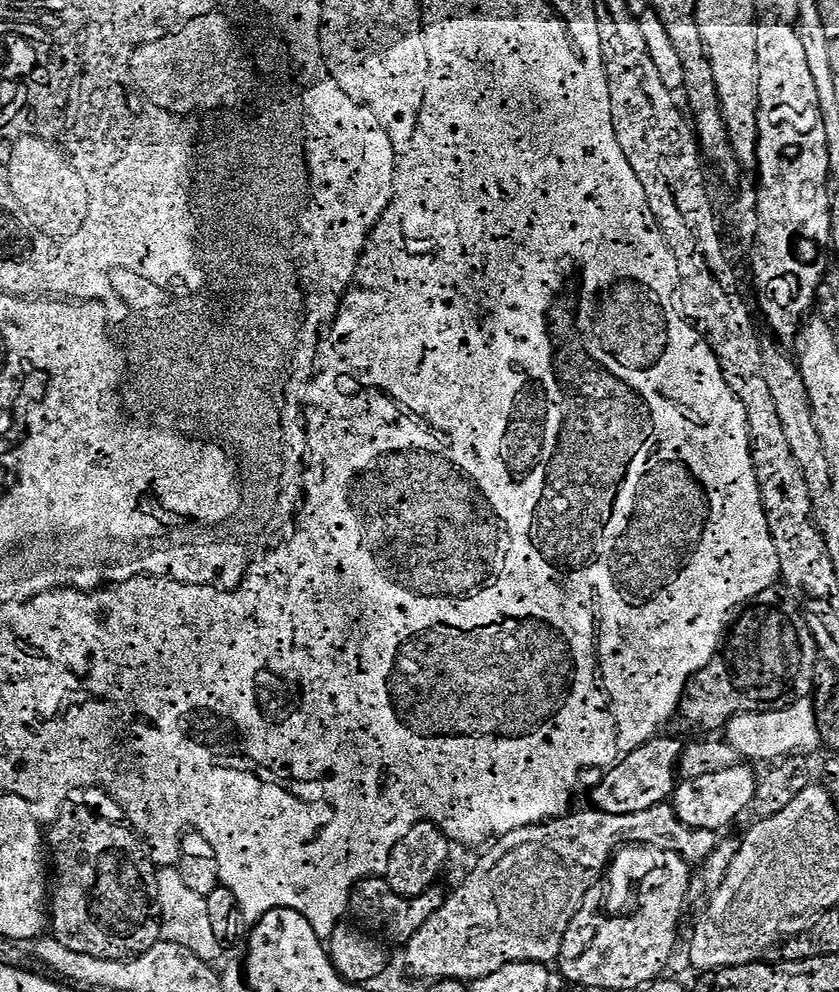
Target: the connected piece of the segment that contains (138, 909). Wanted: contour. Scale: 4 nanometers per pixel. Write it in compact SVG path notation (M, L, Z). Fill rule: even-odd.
M72 802L60 809L59 816L46 832L50 868L54 873L54 883L50 888L51 935L62 942L62 946L78 950L78 954L90 954L90 958L131 960L143 955L160 940L160 910L156 902L157 865L148 859L131 827L120 824L99 820L90 809Z

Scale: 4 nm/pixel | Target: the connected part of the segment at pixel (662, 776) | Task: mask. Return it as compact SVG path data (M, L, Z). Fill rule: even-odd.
M670 737L645 740L644 745L634 749L620 763L613 764L592 792L592 800L599 811L606 814L638 814L665 803L675 792L678 783L678 761L682 744ZM661 738L661 740L659 740Z

